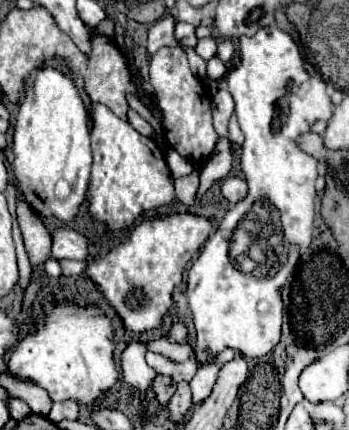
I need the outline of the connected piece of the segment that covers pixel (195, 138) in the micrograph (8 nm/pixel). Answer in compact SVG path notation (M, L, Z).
M162 47L150 61L150 85L154 87L154 99L156 99L156 105L162 113L162 127L166 131L166 139L168 143L188 161L194 161L194 163L204 163L212 151L214 151L214 145L216 145L216 131L212 127L212 101L210 97L206 95L206 91L202 89L202 83L192 75L190 71L190 65L188 65L188 57L186 57L186 51L182 47Z

